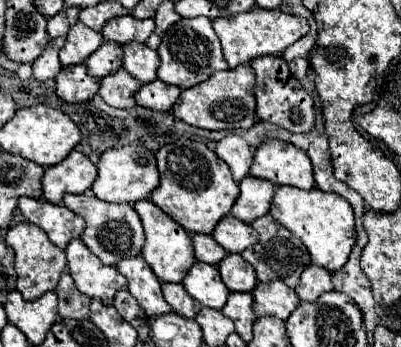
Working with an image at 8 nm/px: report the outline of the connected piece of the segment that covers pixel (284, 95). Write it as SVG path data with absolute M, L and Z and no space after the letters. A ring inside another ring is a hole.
M258 56L250 62L256 72L256 114L260 120L272 122L290 132L308 132L314 126L314 102L302 90L298 80L290 74L284 58L280 56Z

